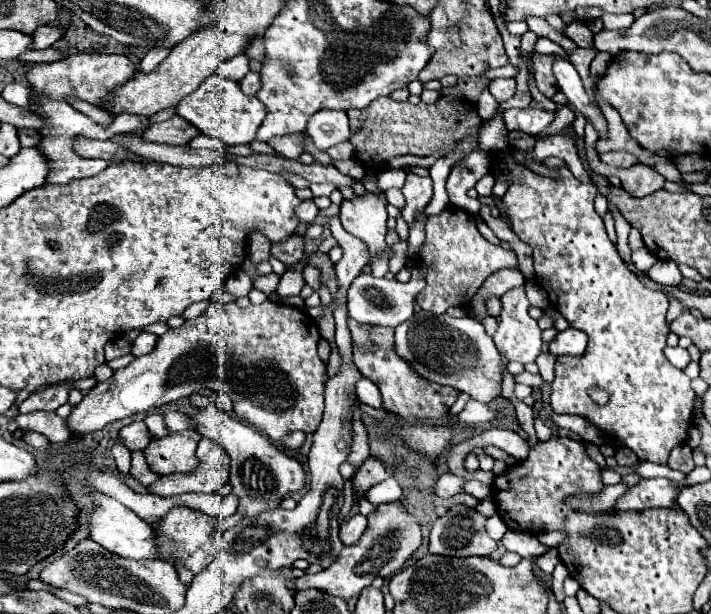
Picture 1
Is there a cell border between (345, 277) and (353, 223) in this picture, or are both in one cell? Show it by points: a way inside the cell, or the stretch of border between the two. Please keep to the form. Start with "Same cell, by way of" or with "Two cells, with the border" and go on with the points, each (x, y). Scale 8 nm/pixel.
Two cells, with the border (339, 216), (342, 227), (367, 245), (371, 258)

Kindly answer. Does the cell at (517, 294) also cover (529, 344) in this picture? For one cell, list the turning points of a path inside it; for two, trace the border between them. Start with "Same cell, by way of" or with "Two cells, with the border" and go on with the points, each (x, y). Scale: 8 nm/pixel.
Same cell, by way of (522, 304)

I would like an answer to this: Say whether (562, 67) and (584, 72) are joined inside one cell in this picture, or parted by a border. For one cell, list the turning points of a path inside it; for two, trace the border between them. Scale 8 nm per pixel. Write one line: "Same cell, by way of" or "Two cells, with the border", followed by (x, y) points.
Two cells, with the border (568, 58), (570, 63), (576, 68), (576, 71), (578, 71), (591, 104), (599, 109)

